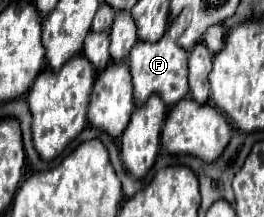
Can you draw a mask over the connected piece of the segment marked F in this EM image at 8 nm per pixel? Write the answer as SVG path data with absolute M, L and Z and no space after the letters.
M179 16L165 32L165 36L151 44L151 42L137 42L129 54L129 70L133 76L133 100L135 106L141 106L141 102L145 102L145 98L149 98L149 94L157 94L167 106L177 104L181 98L185 98L189 94L189 86L187 86L187 52L177 44L179 36L185 32L185 18Z

